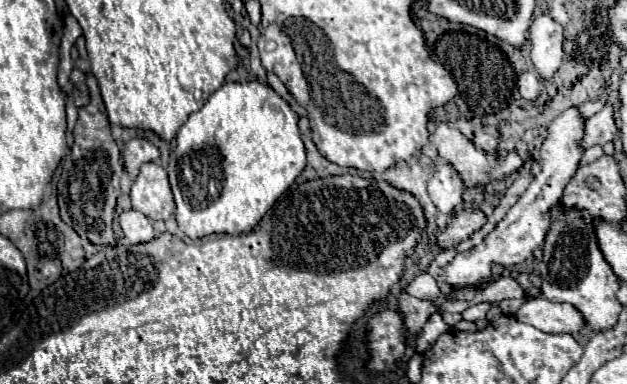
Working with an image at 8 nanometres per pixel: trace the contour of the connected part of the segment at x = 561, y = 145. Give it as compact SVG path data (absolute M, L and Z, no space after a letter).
M568 107L546 127L548 135L542 141L540 155L538 155L538 163L540 163L542 171L532 179L526 193L518 199L518 203L514 207L510 207L506 217L494 227L494 231L490 235L486 235L486 239L480 245L472 247L470 251L458 253L456 259L446 265L444 271L446 271L446 281L450 285L478 287L478 283L492 273L494 263L500 263L504 267L518 265L518 263L526 261L528 257L532 257L534 249L538 249L544 243L544 237L546 237L550 221L552 221L550 211L560 203L562 191L568 185L568 181L572 179L572 175L576 173L578 163L584 155L584 149L580 147L580 141L584 135L584 123L586 121L580 115L580 109Z

